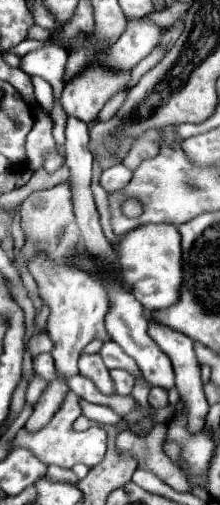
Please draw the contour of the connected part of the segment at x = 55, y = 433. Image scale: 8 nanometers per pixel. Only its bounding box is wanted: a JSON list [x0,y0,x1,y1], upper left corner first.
[18,392,106,468]

